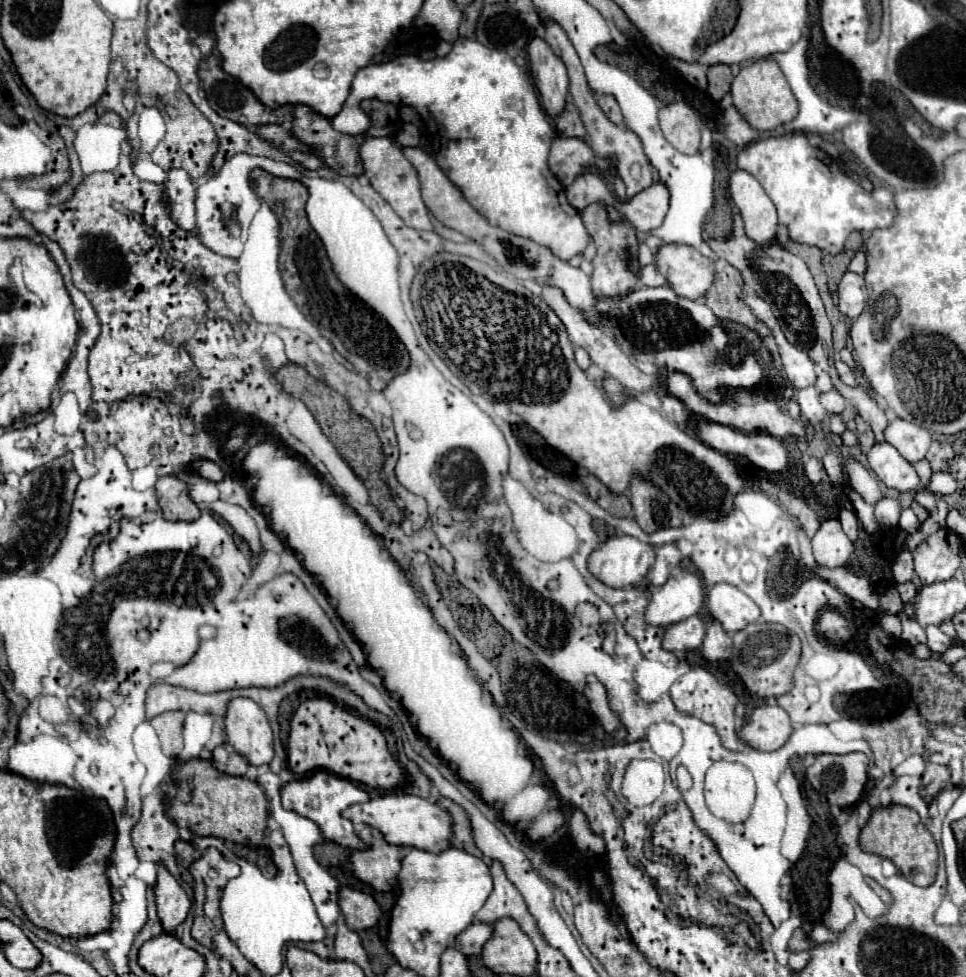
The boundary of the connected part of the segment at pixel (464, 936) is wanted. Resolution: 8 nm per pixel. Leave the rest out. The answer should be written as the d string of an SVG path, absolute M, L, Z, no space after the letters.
M473 922L467 930L463 930L457 936L455 948L463 954L479 954L483 944L491 938L493 926L491 924L481 924L481 922Z

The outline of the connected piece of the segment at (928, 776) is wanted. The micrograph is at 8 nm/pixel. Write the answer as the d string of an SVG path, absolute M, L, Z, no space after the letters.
M927 762L925 772L921 776L923 798L927 798L927 800L937 798L937 794L947 786L947 782L949 782L949 768L941 766L941 764Z

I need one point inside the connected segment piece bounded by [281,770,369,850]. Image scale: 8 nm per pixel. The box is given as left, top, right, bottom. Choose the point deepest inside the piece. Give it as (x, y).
(321, 797)

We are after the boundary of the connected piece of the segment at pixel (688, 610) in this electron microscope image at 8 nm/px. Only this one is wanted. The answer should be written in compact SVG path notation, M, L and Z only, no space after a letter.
M675 570L667 582L651 592L645 612L647 624L667 628L695 616L703 606L703 584L697 574Z

